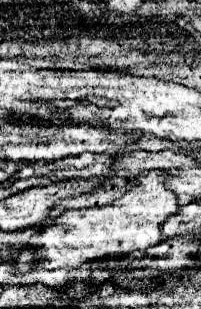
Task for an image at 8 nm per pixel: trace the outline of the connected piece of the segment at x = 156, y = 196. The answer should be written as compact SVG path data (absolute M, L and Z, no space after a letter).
M150 171L150 173L144 173L140 177L140 183L136 187L132 187L128 193L124 193L120 199L108 203L108 205L102 205L102 207L88 207L88 209L76 209L76 211L68 211L64 215L60 215L50 227L42 229L32 241L30 241L30 247L34 247L34 253L28 253L28 251L22 251L20 257L18 257L18 265L16 265L16 273L24 273L28 269L32 269L32 263L38 263L38 261L52 261L52 269L61 268L77 268L82 264L85 264L92 260L100 259L100 257L106 257L108 255L128 255L132 251L140 251L144 253L148 247L154 247L162 241L162 223L170 217L170 215L176 215L180 209L178 205L178 197L174 191L170 191L166 185L164 185L164 179L156 173L156 171Z

